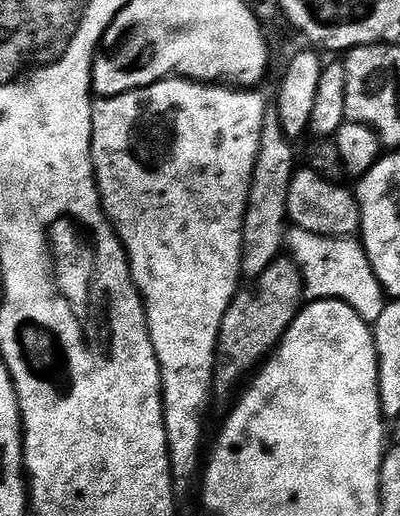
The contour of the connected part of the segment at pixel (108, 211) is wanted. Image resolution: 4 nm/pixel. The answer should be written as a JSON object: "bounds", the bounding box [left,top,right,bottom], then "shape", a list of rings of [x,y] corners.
{"bounds":[91,76,269,500],"shape":[[[172,76],[164,78],[162,82],[154,82],[151,86],[143,86],[139,90],[130,90],[112,98],[99,98],[91,107],[91,159],[95,169],[95,183],[99,185],[99,201],[103,204],[103,212],[108,222],[115,227],[115,235],[123,244],[127,262],[131,266],[131,279],[139,289],[139,295],[143,297],[149,336],[153,340],[153,352],[161,370],[163,419],[167,433],[167,450],[171,453],[171,480],[175,483],[175,496],[179,500],[183,500],[190,492],[194,482],[196,485],[201,474],[199,449],[203,446],[203,413],[207,410],[207,401],[213,398],[215,350],[219,347],[219,333],[225,320],[225,312],[229,312],[231,299],[241,289],[239,278],[241,279],[243,274],[243,217],[247,211],[253,168],[257,164],[261,148],[261,128],[265,124],[265,116],[269,113],[266,100],[255,93],[259,92],[251,88],[228,88],[223,84],[192,82],[189,78]]]}

